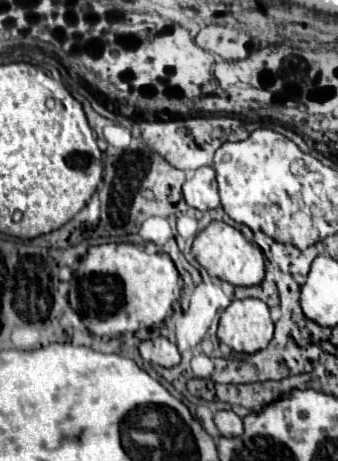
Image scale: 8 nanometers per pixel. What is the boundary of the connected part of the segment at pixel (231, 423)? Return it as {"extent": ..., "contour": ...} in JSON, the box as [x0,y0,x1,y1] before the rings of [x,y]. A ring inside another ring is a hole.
{"extent":[214,411,242,437],"contour":[[[218,411],[214,415],[214,423],[222,437],[240,437],[242,435],[242,419],[234,411]]]}

